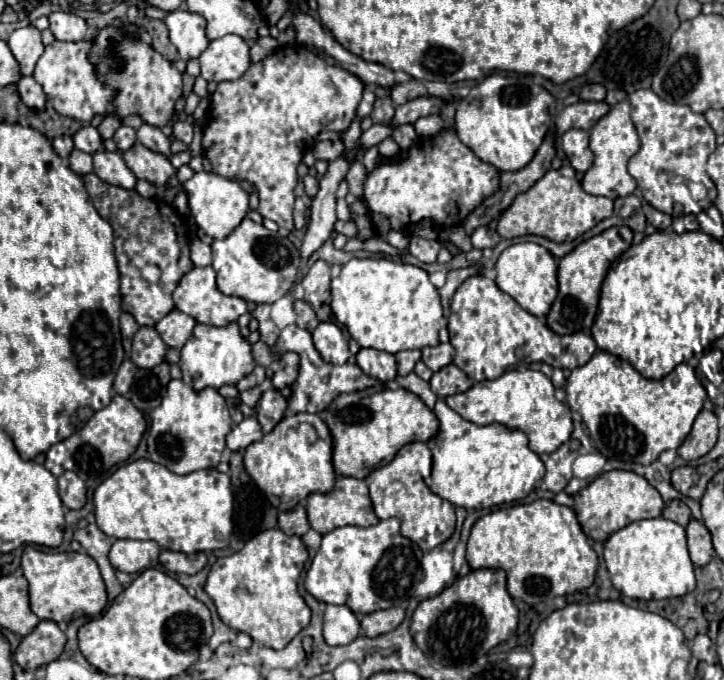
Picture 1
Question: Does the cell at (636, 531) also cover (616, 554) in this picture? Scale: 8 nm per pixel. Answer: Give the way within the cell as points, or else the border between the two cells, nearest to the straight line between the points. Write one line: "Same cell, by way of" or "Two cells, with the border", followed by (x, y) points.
Same cell, by way of (635, 544), (623, 549)

